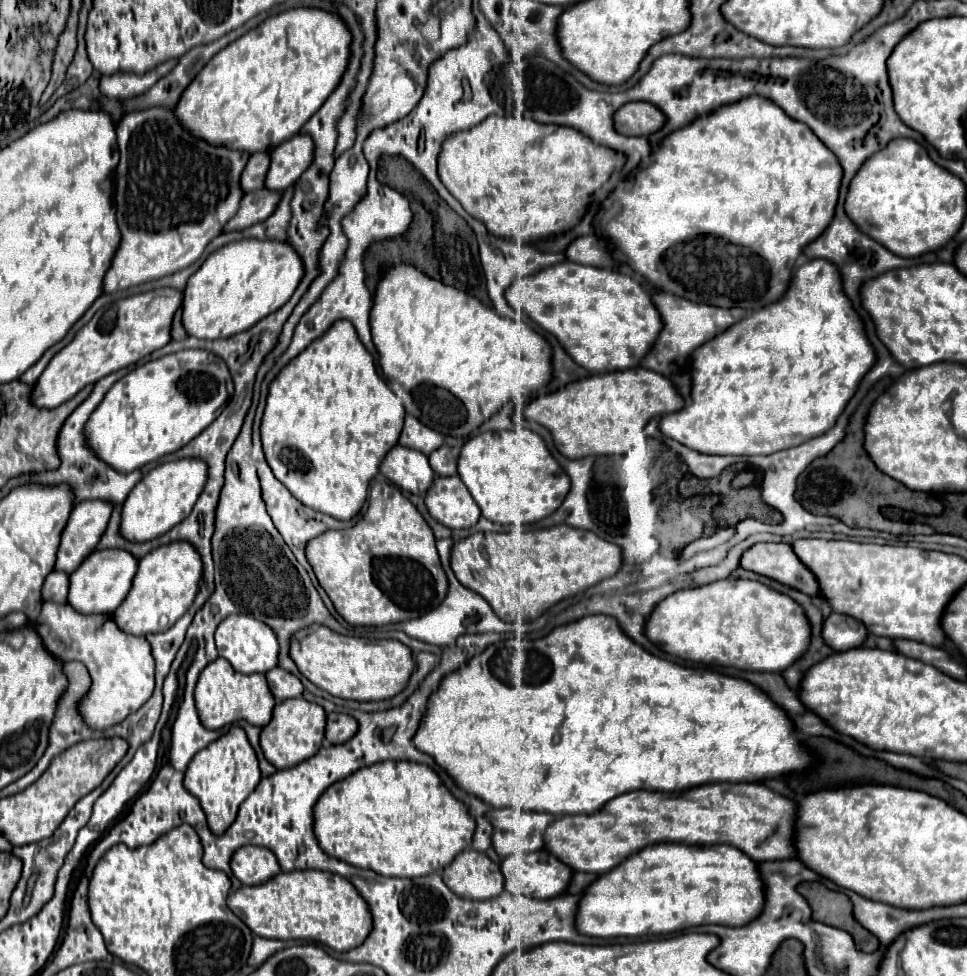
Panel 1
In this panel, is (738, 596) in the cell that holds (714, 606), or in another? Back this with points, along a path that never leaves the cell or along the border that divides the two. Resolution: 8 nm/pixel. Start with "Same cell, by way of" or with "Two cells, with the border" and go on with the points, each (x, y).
Same cell, by way of (725, 603)

